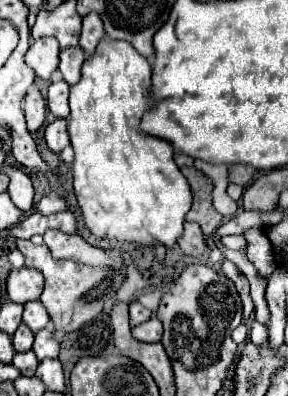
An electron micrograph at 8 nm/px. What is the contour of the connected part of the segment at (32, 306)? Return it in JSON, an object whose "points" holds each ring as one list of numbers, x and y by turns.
{"points":[[28,301,24,305,24,323,36,333,48,325,50,317,46,313,46,307,40,301]]}

